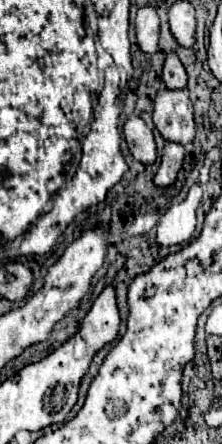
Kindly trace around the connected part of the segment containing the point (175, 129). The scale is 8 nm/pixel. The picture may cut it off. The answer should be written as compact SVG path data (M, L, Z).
M161 89L153 103L153 123L167 141L187 145L195 137L193 105L185 89Z

